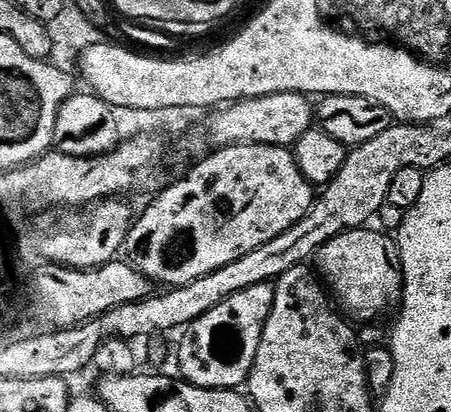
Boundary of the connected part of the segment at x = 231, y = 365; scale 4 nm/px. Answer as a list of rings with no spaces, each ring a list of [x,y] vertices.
[[[271,283],[250,286],[250,290],[242,290],[226,298],[222,306],[214,306],[210,314],[202,314],[202,318],[183,329],[181,336],[184,337],[176,352],[182,379],[199,388],[236,390],[247,385],[258,346],[262,342],[264,327],[274,306],[275,293],[275,287]]]

